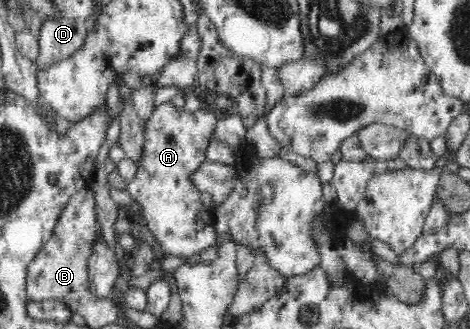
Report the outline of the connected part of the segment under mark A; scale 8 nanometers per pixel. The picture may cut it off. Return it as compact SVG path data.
M170 103L161 105L157 111L142 123L143 141L140 146L139 157L135 177L128 181L128 191L131 197L140 205L142 221L147 225L157 249L164 257L198 258L201 251L215 244L215 232L210 227L211 214L205 212L202 204L202 194L195 190L188 176L193 169L199 167L199 163L205 159L205 149L211 137L211 131L217 124L219 113L209 104L195 112L186 111L184 108L175 108Z

